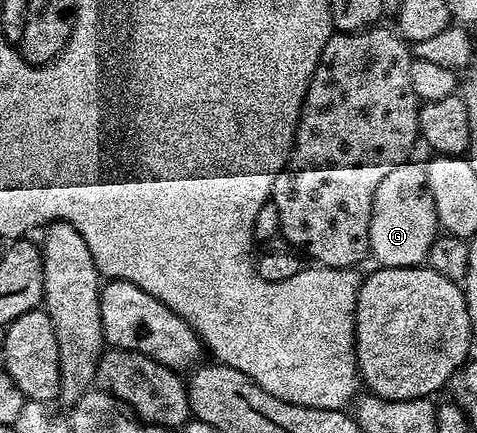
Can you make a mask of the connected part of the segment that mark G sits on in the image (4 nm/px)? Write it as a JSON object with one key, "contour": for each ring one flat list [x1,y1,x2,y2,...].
{"contour":[[407,160,387,176,383,184,375,188,375,200,369,225,369,252,378,258,382,267,419,266,429,257,431,244,439,236,435,204,427,184,427,172,419,161]]}

